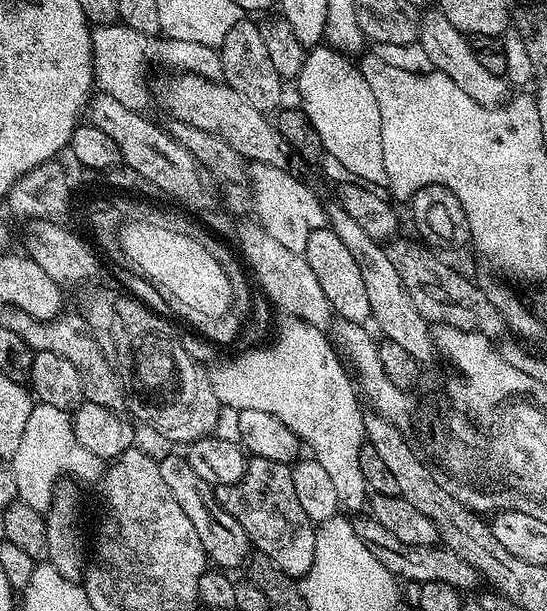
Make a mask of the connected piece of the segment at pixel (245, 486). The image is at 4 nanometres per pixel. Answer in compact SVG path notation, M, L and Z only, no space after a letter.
M251 457L245 475L232 485L215 489L215 500L241 527L258 552L264 553L285 575L302 579L313 565L316 526L305 515L297 490L293 488L291 465L273 463L273 459Z

